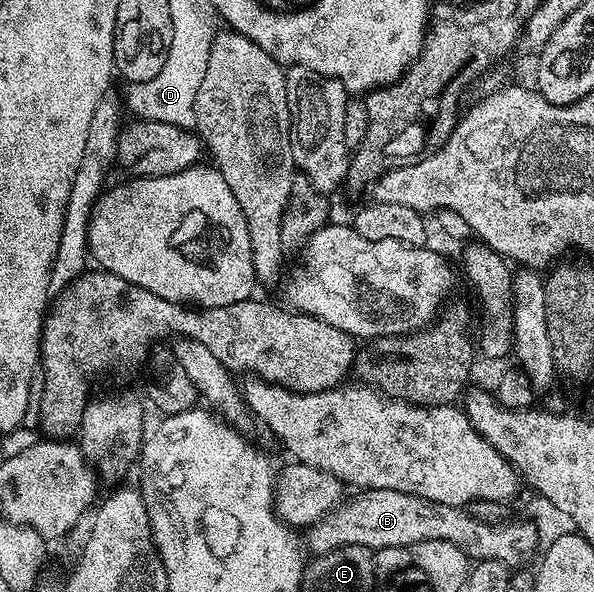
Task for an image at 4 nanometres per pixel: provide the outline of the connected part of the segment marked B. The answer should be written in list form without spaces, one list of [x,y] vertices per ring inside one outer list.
[[[364,489],[354,495],[356,497],[348,496],[333,512],[326,513],[315,525],[306,530],[305,545],[312,554],[328,553],[337,547],[345,547],[346,545],[360,545],[366,549],[378,551],[401,545],[419,547],[424,542],[431,540],[447,540],[453,542],[461,551],[466,553],[472,562],[499,560],[508,567],[523,567],[528,564],[527,560],[534,555],[535,548],[537,548],[537,553],[541,545],[538,531],[527,519],[521,519],[521,521],[510,519],[503,524],[490,525],[475,518],[466,508],[437,503],[412,493],[389,491],[388,489]]]

